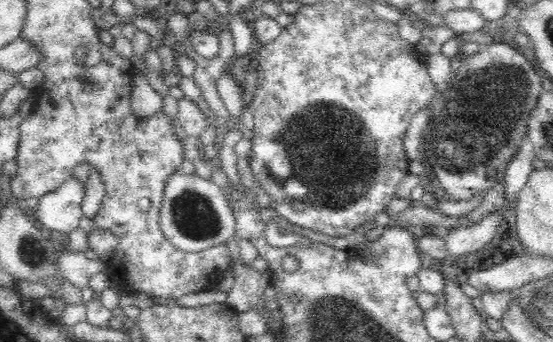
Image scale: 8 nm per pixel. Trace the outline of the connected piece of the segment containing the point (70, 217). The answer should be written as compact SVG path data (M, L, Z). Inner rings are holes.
M70 176L55 191L40 198L38 208L33 212L44 229L69 234L79 227L84 197L85 185Z

